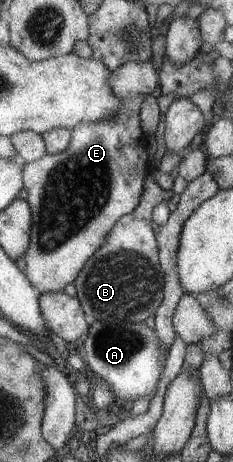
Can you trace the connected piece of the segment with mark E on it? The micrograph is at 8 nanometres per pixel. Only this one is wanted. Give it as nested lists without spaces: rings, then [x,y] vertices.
[[[151,60],[127,61],[114,71],[109,71],[106,83],[118,100],[116,113],[100,121],[77,123],[70,131],[67,148],[60,153],[46,153],[23,165],[22,186],[27,191],[30,206],[30,239],[24,252],[25,276],[42,295],[61,291],[75,280],[83,263],[103,244],[115,221],[131,212],[137,205],[143,190],[143,179],[149,172],[147,159],[147,136],[139,127],[139,106],[147,94],[158,86],[158,74],[151,67]]]

